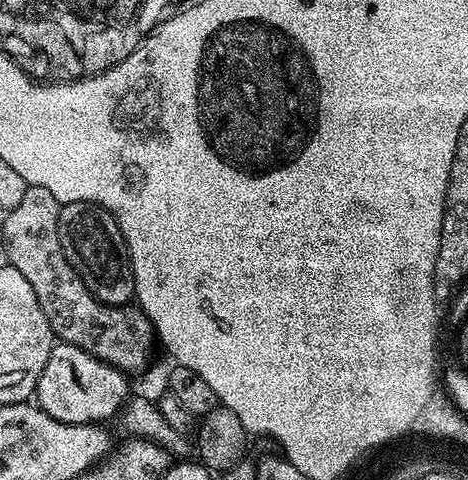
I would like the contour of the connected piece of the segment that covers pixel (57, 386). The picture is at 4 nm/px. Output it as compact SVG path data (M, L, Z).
M57 343L54 344L51 355L47 355L47 363L43 363L43 371L39 375L35 390L35 404L44 413L51 415L51 419L62 421L68 425L105 423L108 422L108 417L116 418L125 403L129 401L131 397L129 381L130 378L126 374L99 359L95 359L95 355L74 345Z

